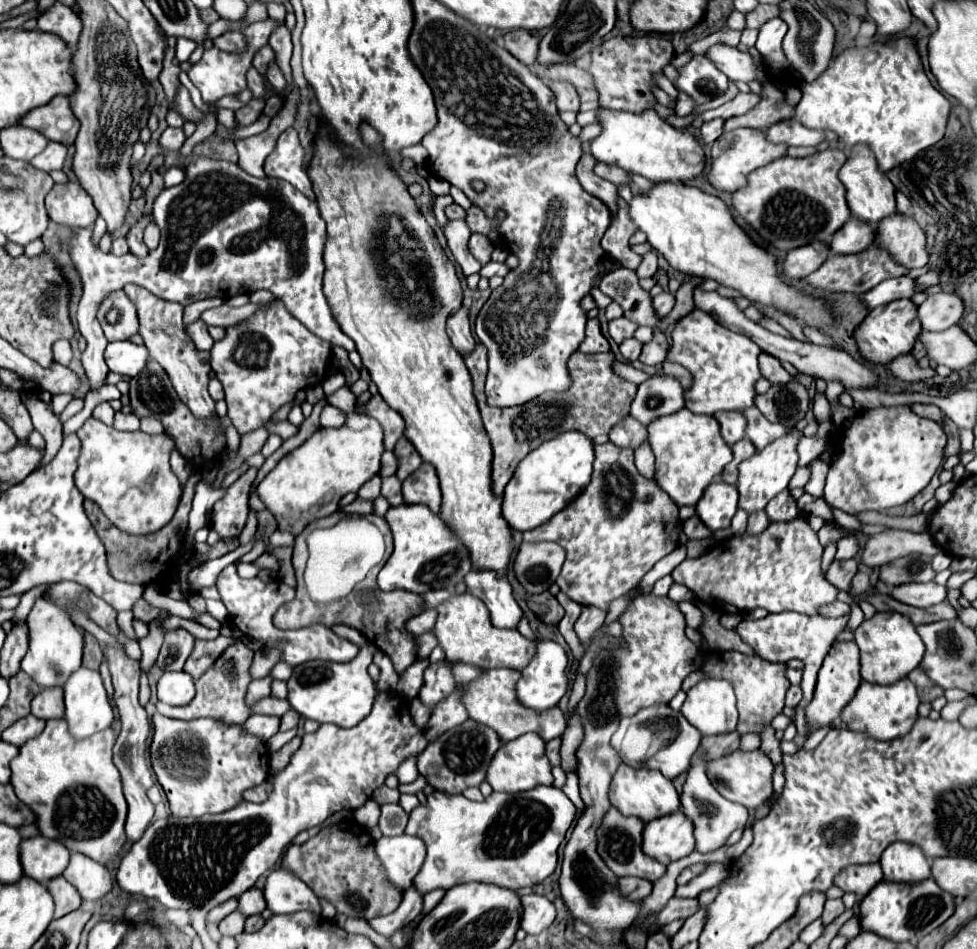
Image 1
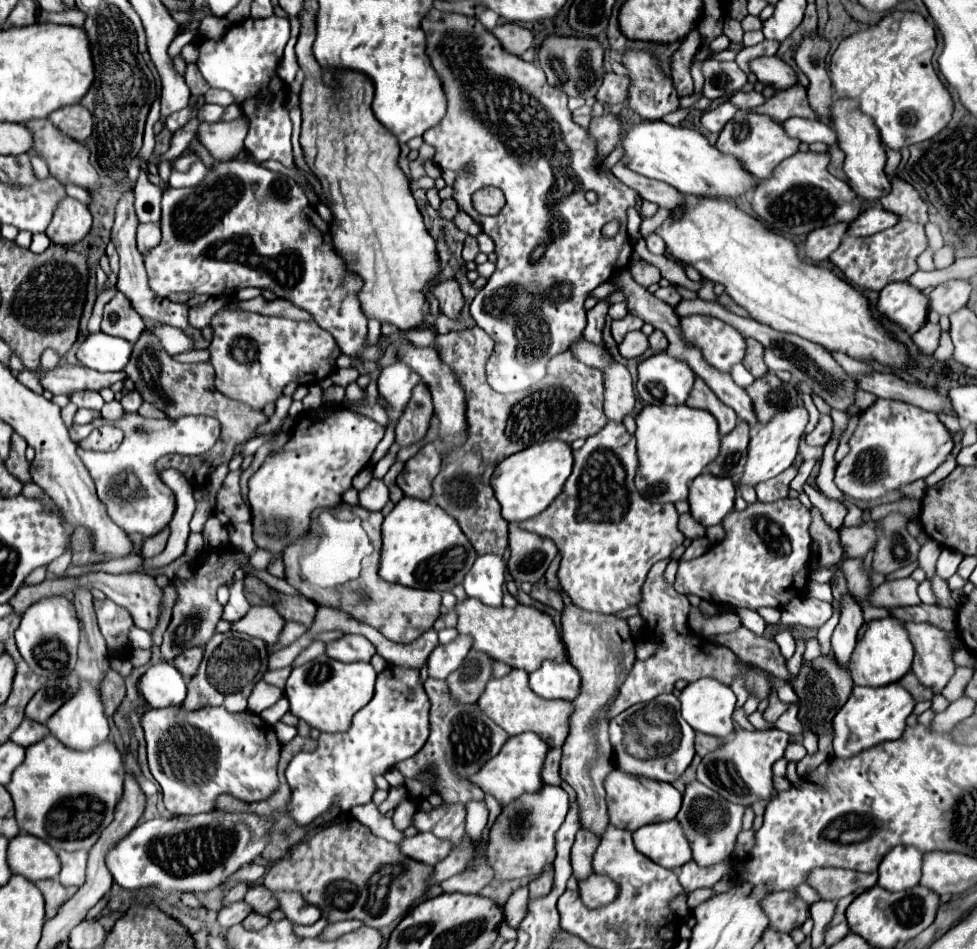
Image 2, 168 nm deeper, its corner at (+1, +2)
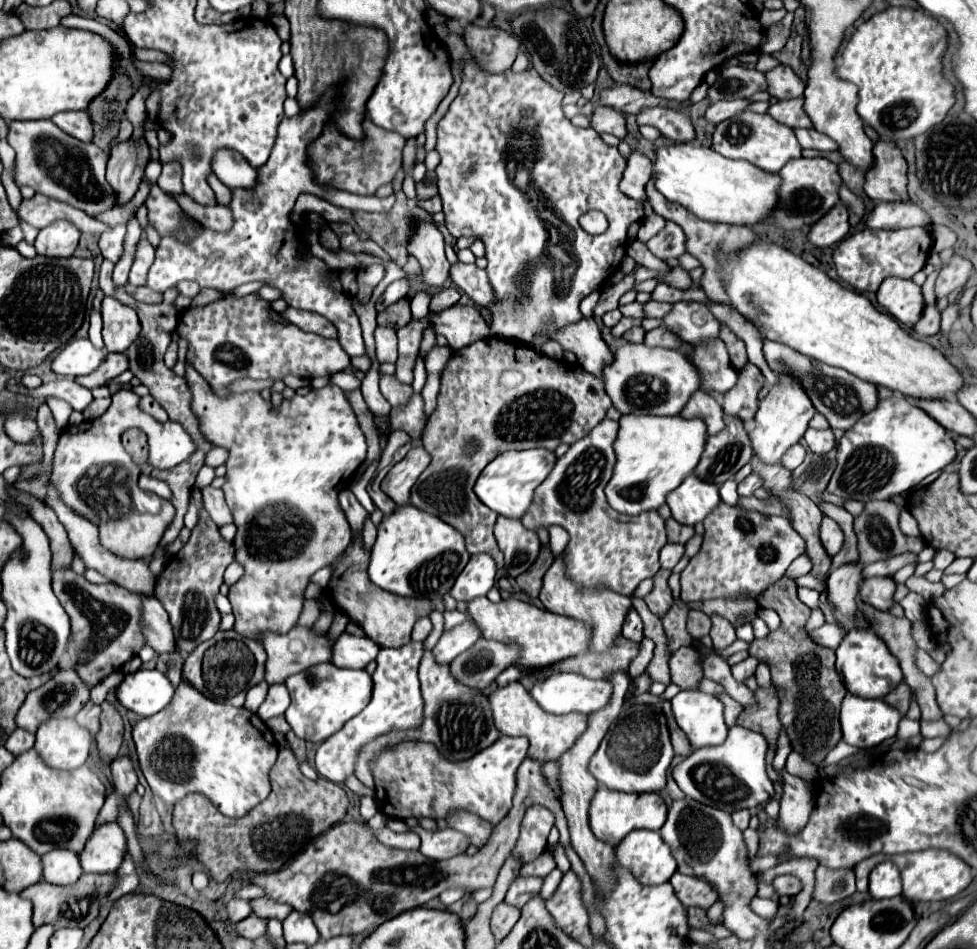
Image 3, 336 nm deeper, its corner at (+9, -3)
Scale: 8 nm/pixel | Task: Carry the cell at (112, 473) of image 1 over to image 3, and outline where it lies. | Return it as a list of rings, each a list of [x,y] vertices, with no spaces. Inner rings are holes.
[[[120,389],[112,395],[112,405],[102,417],[82,421],[80,425],[68,425],[62,431],[54,455],[52,483],[66,507],[98,527],[100,541],[106,549],[124,559],[150,559],[156,553],[166,527],[172,523],[176,509],[168,499],[138,489],[140,467],[132,461],[120,441],[120,435],[132,427],[146,433],[150,449],[148,465],[156,469],[170,469],[192,455],[192,439],[178,423],[160,423],[152,419],[140,409],[140,397],[134,391]]]

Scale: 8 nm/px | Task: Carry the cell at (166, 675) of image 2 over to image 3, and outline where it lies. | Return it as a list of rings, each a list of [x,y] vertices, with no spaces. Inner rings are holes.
[[[140,669],[124,677],[124,681],[116,689],[118,703],[138,713],[140,717],[150,717],[164,709],[174,695],[174,687],[170,681],[156,669]]]

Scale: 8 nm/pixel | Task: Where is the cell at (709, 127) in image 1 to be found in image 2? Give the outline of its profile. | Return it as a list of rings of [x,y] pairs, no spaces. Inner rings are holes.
[[[726,102],[726,104],[718,106],[716,110],[704,112],[704,114],[702,114],[702,126],[704,126],[708,132],[716,132],[716,134],[718,134],[734,114],[736,114],[736,108],[734,108],[730,102]]]

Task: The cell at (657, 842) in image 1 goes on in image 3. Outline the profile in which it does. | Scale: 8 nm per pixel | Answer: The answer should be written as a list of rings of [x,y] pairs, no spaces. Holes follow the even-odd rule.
[[[632,831],[616,847],[616,861],[642,885],[660,885],[676,873],[676,861],[656,831]]]

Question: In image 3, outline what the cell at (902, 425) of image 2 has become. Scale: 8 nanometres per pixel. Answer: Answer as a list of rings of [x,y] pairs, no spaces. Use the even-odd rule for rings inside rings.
[[[902,395],[882,399],[872,413],[866,413],[850,427],[838,443],[838,467],[830,479],[828,491],[842,499],[870,501],[890,499],[910,491],[928,475],[942,471],[956,459],[954,439],[924,409]]]

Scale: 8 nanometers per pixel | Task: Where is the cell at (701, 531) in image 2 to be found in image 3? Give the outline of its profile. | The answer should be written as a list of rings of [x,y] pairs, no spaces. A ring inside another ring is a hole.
[[[666,519],[666,535],[668,535],[668,543],[682,543],[684,545],[694,535],[694,527],[682,525],[674,519]]]

